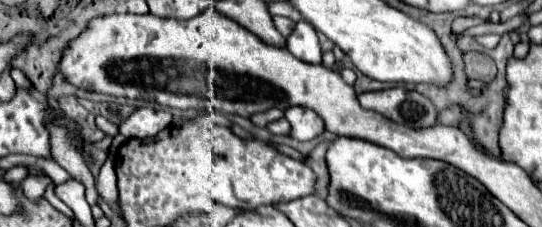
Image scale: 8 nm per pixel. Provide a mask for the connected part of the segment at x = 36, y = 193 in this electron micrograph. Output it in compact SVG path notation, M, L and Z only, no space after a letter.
M28 177L26 181L22 181L22 183L20 183L20 189L22 189L22 193L24 193L24 197L26 197L26 199L30 199L30 201L38 203L38 201L42 199L44 189L48 187L48 183L52 183L52 181L50 181L50 177L46 177L46 181L34 181L34 177Z

